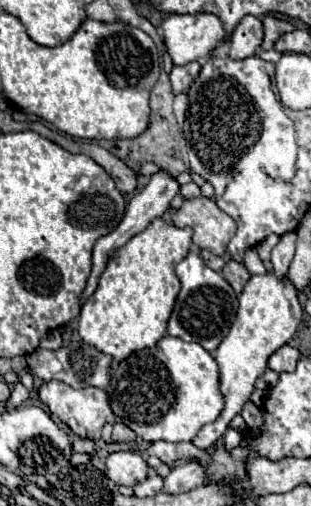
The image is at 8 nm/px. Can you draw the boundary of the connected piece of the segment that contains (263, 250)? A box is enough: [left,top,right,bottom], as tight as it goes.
[256,234,279,261]

